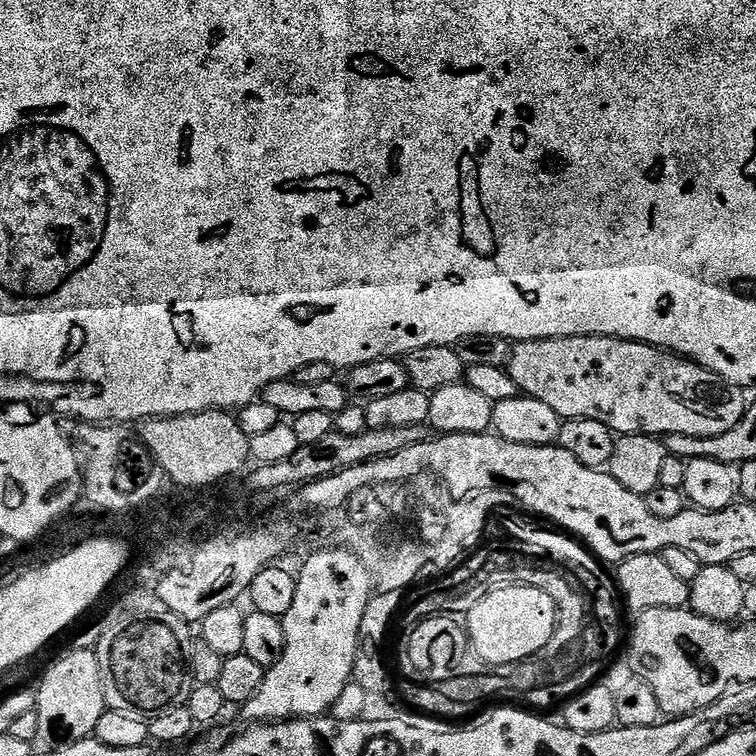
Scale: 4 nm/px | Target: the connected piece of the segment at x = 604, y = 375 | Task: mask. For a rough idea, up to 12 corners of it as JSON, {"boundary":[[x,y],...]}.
{"boundary":[[512,344],[510,378],[564,420],[714,438],[745,389],[652,344]]}

